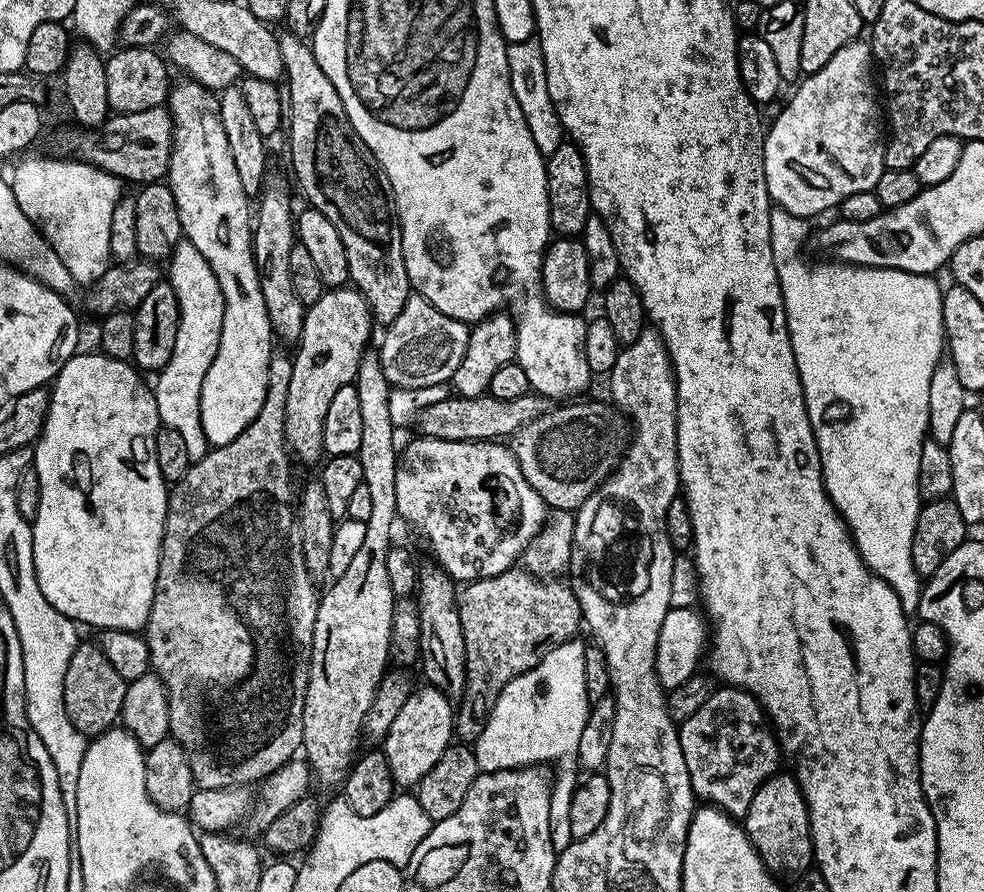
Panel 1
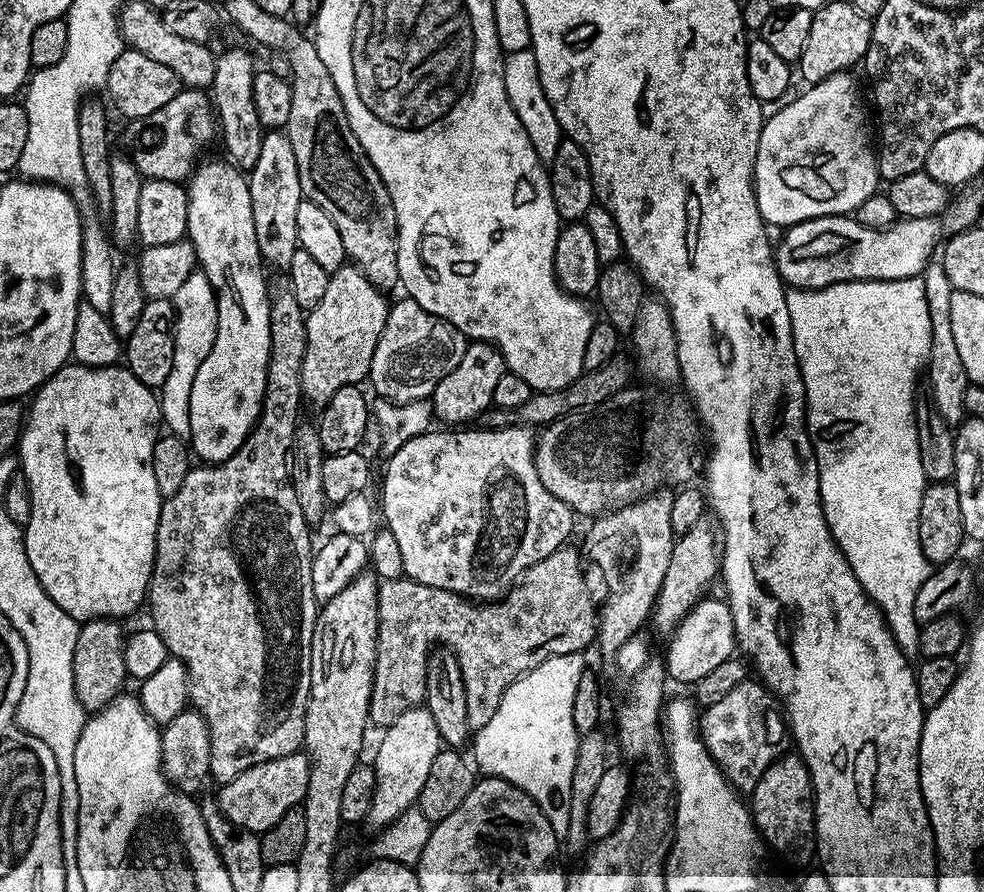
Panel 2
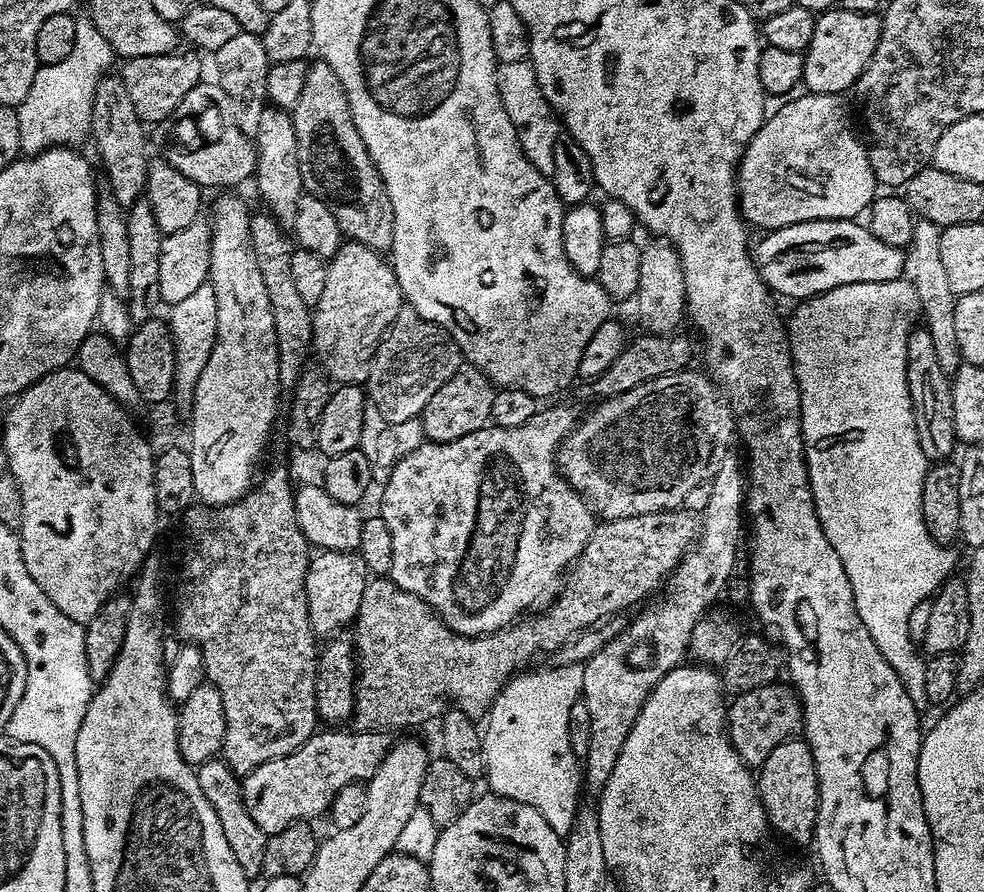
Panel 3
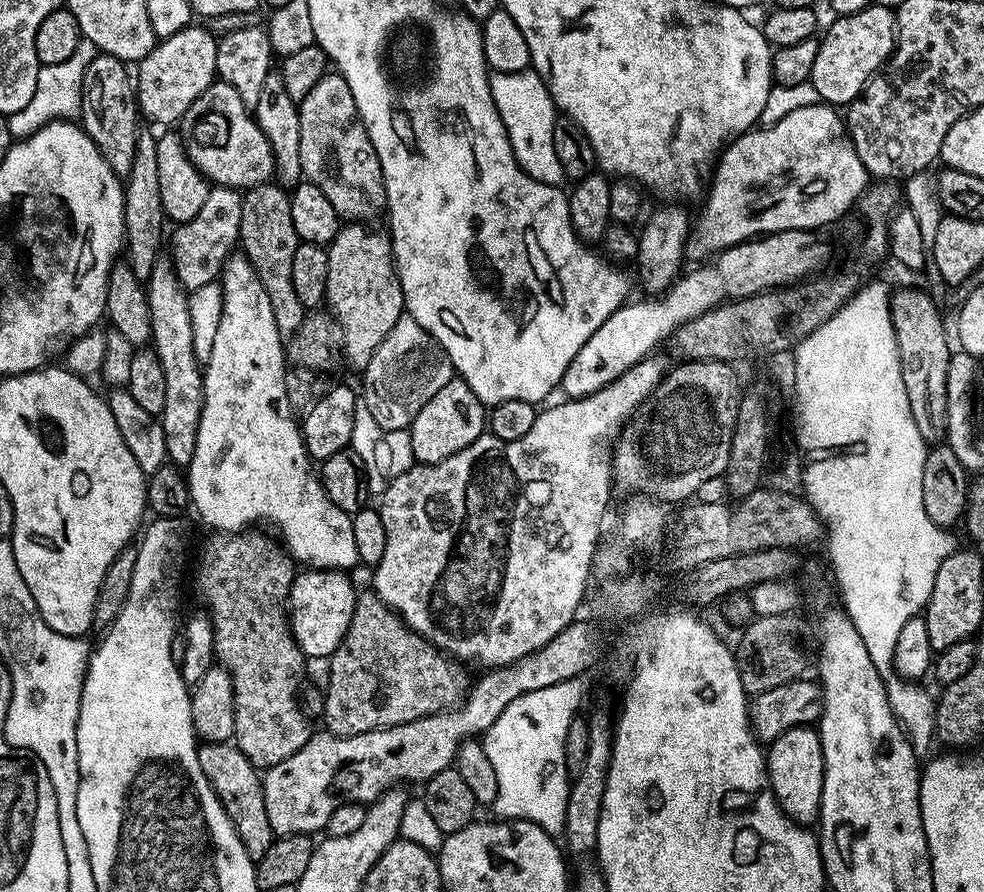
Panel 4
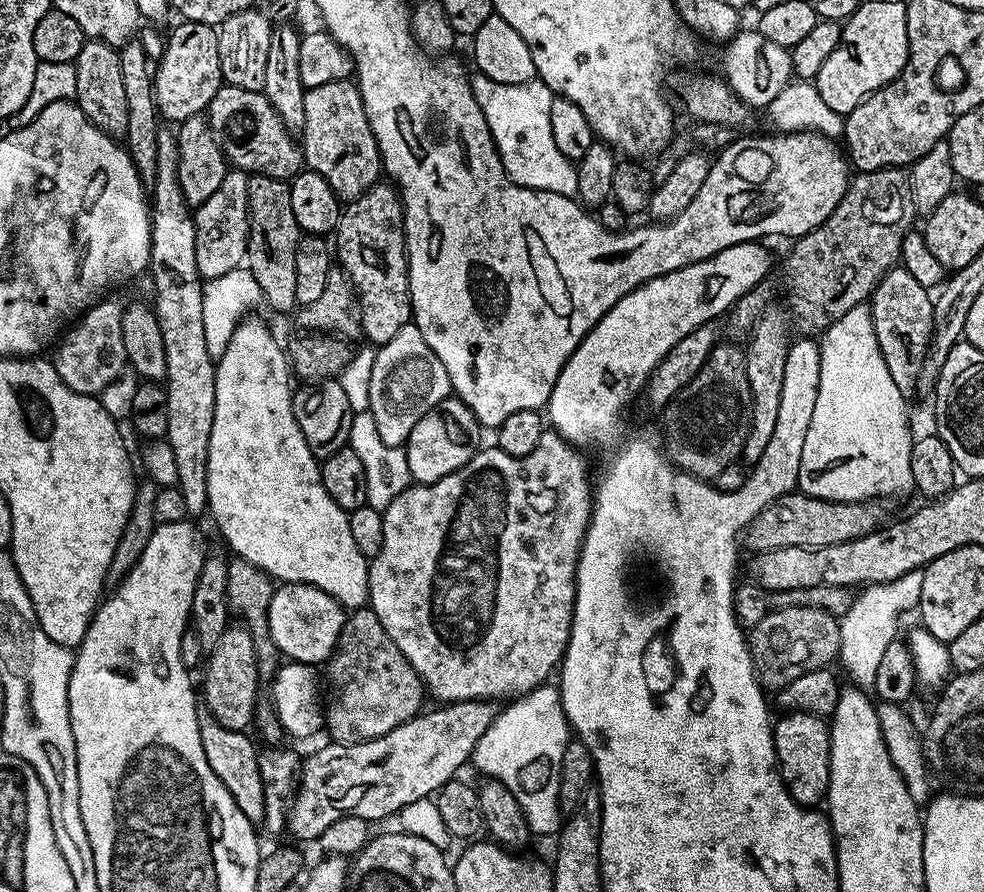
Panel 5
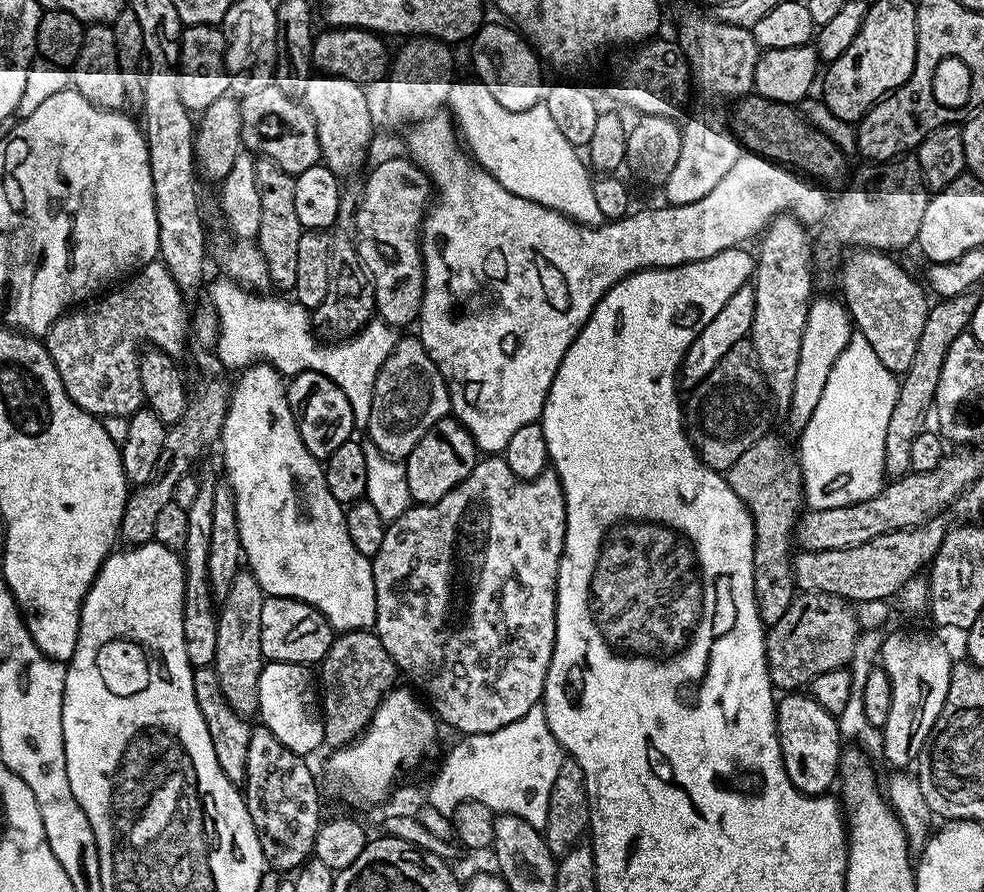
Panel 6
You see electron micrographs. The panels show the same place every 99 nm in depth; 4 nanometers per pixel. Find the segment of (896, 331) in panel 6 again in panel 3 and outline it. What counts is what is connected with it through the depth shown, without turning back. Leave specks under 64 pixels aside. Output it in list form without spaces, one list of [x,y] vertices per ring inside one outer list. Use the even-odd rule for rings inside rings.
[[[923,326],[913,327],[908,336],[908,357],[906,358],[906,378],[912,399],[912,413],[918,434],[918,446],[929,462],[944,462],[958,445],[954,410],[952,409],[952,383],[949,373],[942,370],[938,354],[934,351],[934,341],[928,329]]]

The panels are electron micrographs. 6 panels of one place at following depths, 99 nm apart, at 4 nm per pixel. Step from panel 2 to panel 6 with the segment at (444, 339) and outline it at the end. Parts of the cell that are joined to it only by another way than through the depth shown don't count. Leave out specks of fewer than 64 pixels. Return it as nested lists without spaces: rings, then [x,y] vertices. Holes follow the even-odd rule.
[[[415,335],[397,339],[394,350],[390,350],[390,358],[378,370],[378,378],[374,382],[374,402],[370,406],[370,422],[366,429],[367,439],[382,454],[393,456],[398,461],[403,461],[414,450],[414,446],[444,416],[449,415],[450,405],[448,402],[448,387],[430,354],[424,349],[424,344]]]

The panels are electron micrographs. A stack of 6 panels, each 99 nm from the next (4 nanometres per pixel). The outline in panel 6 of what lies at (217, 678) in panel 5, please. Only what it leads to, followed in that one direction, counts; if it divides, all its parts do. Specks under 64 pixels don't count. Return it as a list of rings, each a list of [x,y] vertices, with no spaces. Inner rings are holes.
[[[241,570],[230,582],[226,598],[219,601],[218,650],[214,665],[218,674],[218,686],[226,694],[226,702],[239,716],[252,718],[260,711],[258,706],[258,678],[266,663],[262,654],[262,602],[265,595],[258,578],[251,570]]]

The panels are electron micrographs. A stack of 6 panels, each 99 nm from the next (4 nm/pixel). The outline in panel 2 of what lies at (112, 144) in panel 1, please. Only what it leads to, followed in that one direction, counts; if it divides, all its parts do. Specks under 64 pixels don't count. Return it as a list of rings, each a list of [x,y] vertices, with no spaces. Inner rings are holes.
[[[189,87],[170,98],[162,110],[154,110],[154,114],[141,120],[129,120],[123,126],[124,144],[129,148],[130,158],[141,176],[149,180],[187,181],[205,155],[203,152],[218,136],[218,121],[209,93]]]

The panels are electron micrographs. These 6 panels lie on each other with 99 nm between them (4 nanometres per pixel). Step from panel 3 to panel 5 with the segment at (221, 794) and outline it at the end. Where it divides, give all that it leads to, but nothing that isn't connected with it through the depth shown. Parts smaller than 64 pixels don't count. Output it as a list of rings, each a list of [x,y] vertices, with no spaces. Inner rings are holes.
[[[207,710],[198,715],[198,734],[202,738],[202,750],[206,754],[206,762],[210,762],[210,770],[214,770],[222,786],[230,790],[230,798],[234,798],[238,810],[246,814],[249,823],[253,826],[259,825],[264,819],[266,796],[262,786],[262,774],[258,774],[257,741],[252,741],[248,732],[226,730],[226,726],[222,726]]]

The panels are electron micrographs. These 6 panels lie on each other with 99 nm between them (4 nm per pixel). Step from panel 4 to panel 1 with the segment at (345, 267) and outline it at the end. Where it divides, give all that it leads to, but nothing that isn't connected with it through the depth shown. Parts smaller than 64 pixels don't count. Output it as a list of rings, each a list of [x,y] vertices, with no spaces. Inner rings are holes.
[[[355,287],[330,288],[324,291],[318,302],[307,305],[304,314],[302,334],[294,348],[292,356],[292,373],[290,374],[290,391],[286,398],[286,438],[291,455],[296,456],[304,464],[321,463],[325,455],[322,442],[322,426],[326,426],[326,410],[334,399],[334,394],[342,390],[342,386],[353,383],[358,374],[358,366],[362,362],[364,353],[369,351],[368,339],[372,336],[374,321],[364,295],[356,291]]]

